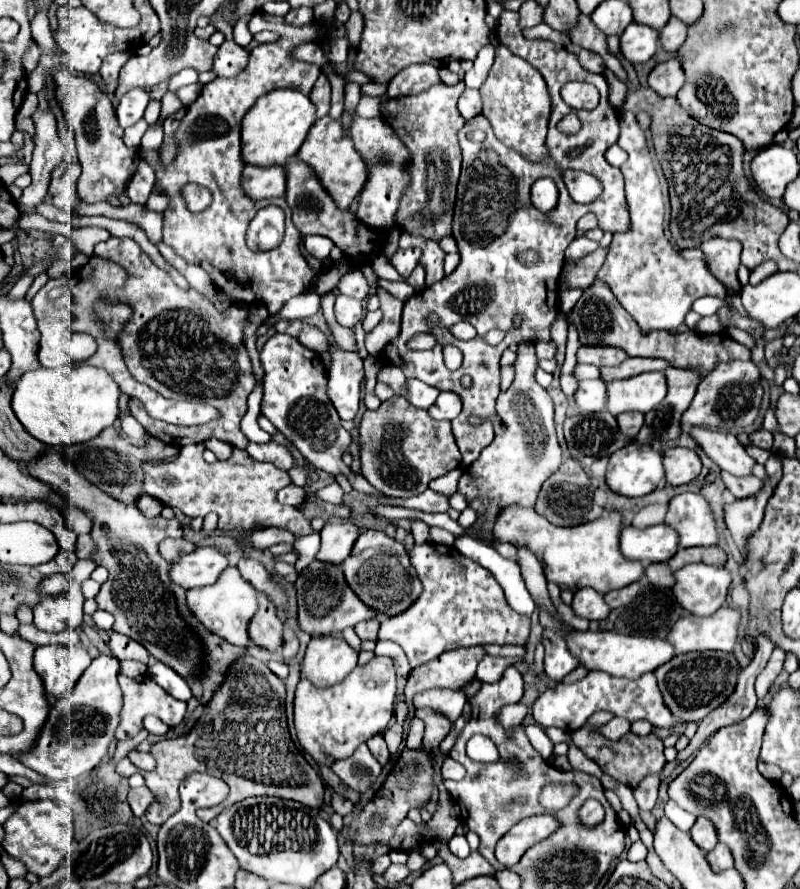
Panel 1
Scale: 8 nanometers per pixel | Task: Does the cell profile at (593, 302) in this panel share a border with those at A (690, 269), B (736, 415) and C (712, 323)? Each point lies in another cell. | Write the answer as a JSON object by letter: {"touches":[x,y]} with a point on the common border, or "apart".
{"A":{"touches":[630,314]},"B":{"touches":[726,362]},"C":{"touches":[707,333]}}

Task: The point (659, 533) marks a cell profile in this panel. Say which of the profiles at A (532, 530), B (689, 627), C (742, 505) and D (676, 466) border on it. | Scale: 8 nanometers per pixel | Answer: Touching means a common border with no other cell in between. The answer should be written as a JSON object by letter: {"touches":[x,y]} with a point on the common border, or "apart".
{"A":{"touches":[624,555]},"B":"apart","C":"apart","D":"apart"}

